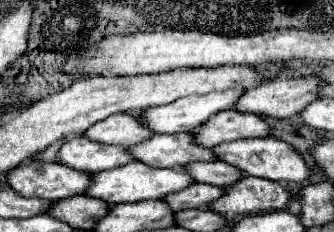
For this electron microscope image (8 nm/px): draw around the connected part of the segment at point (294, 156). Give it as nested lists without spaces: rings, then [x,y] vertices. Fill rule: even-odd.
[[[276,137],[228,141],[228,143],[216,145],[214,153],[220,157],[220,161],[236,165],[238,169],[242,169],[254,177],[264,177],[270,181],[300,181],[300,183],[310,179],[310,167],[304,163],[304,157],[290,143],[280,141]]]

